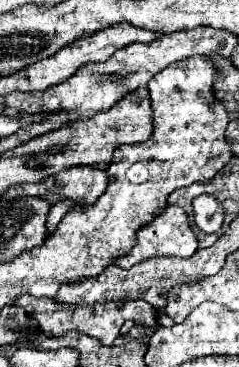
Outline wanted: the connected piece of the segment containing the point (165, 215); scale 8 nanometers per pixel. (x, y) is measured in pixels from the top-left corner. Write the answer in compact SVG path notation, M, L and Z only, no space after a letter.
M167 205L161 213L157 213L157 217L153 217L153 225L145 225L145 229L139 229L135 233L137 237L137 245L133 245L133 251L127 253L125 257L117 257L113 259L115 265L129 269L135 263L141 263L143 259L149 257L161 257L161 255L177 255L177 257L191 257L197 251L197 239L187 223L187 215L181 207L177 205Z

